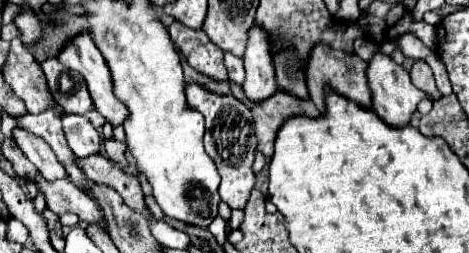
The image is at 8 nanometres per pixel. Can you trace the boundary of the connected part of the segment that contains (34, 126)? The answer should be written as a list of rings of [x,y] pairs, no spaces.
[[[47,109],[39,115],[25,115],[25,117],[17,117],[17,125],[23,125],[23,129],[43,137],[49,147],[53,149],[53,153],[59,157],[59,161],[65,165],[67,175],[77,183],[77,187],[81,187],[81,183],[85,181],[83,171],[75,165],[73,161],[73,153],[67,145],[67,139],[63,137],[63,129],[61,129],[61,115],[53,109]]]

